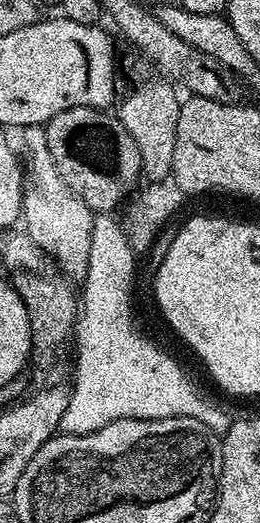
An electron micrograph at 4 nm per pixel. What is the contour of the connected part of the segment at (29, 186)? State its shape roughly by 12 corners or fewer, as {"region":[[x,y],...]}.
{"region":[[45,127],[20,136],[24,230],[66,276],[87,274],[95,215],[60,178]]}

